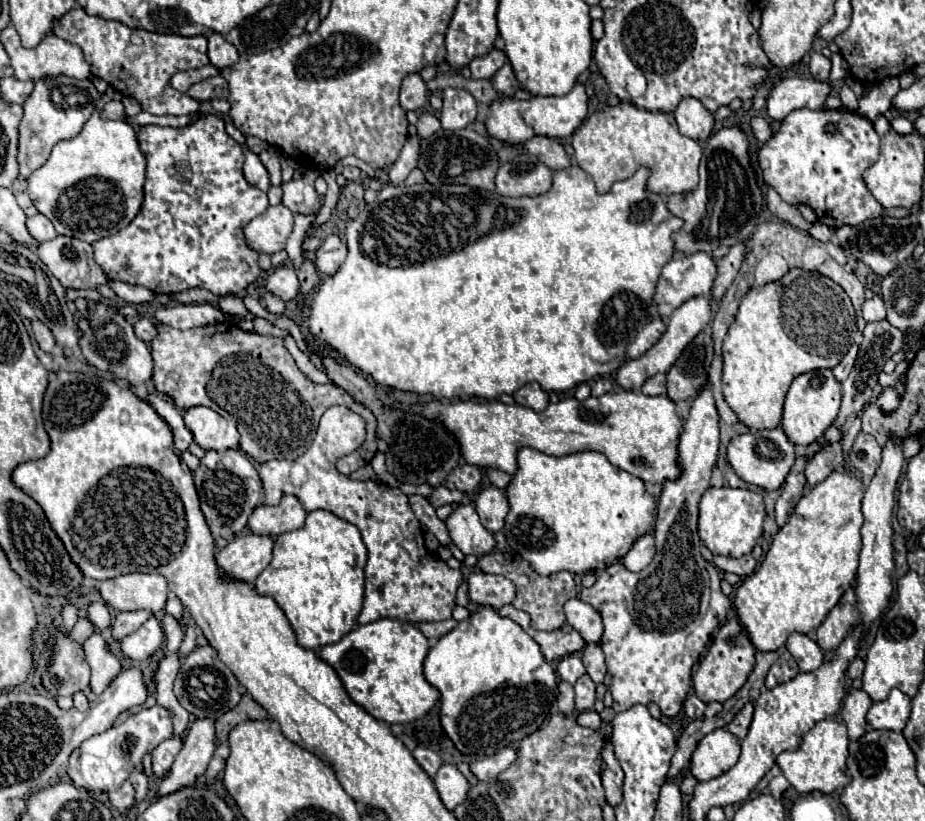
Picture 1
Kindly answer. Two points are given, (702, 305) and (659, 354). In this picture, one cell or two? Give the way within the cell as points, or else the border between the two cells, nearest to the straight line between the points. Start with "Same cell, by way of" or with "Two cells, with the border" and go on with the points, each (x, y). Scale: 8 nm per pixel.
Same cell, by way of (675, 329), (659, 353)

